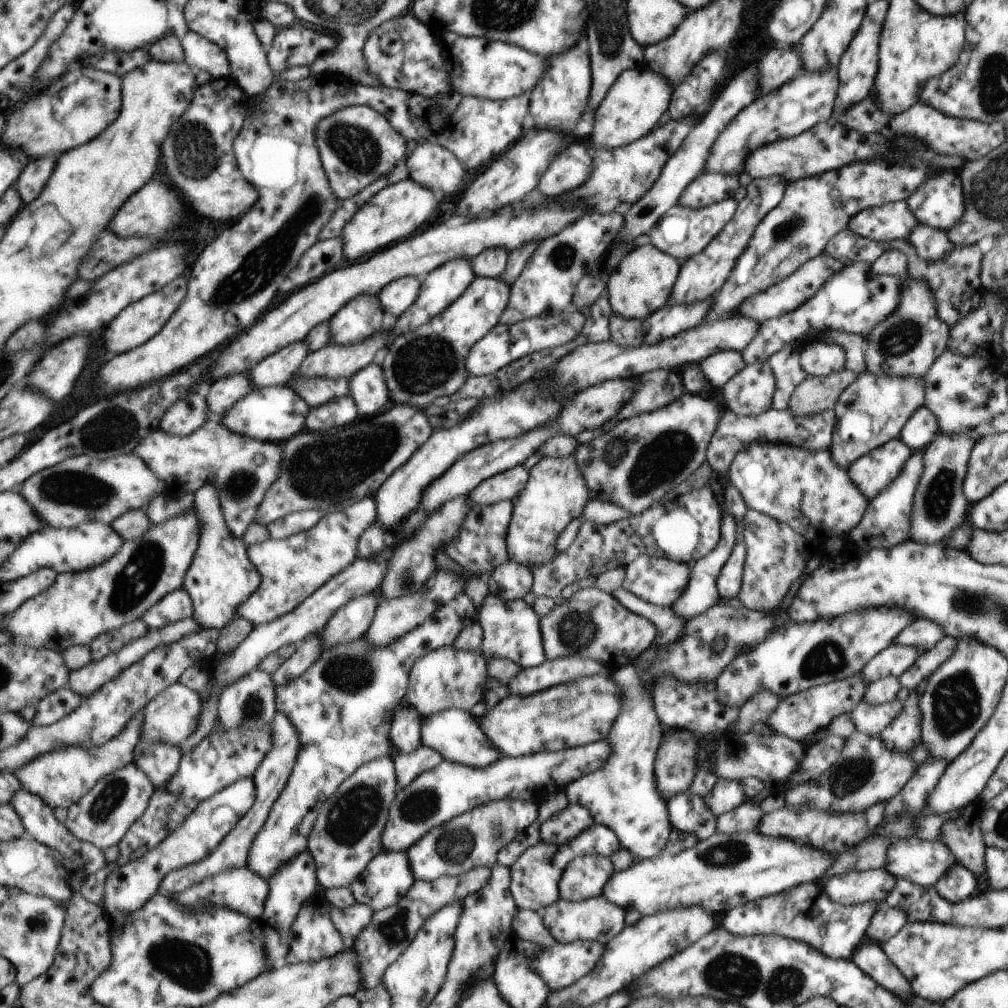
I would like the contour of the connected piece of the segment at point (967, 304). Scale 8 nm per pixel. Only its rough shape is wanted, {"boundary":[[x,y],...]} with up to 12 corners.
{"boundary":[[903,239],[911,276],[925,281],[938,316],[952,325],[985,289],[981,250],[953,247],[936,261]]}

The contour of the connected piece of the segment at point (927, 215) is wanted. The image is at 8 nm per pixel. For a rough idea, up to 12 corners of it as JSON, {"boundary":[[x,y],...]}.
{"boundary":[[957,171],[906,198],[919,223],[947,232],[964,211]]}

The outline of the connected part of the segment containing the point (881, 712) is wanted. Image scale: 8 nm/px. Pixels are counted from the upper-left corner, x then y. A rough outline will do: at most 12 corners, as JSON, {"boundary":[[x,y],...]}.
{"boundary":[[898,699],[859,701],[849,713],[855,730],[879,735],[902,711]]}

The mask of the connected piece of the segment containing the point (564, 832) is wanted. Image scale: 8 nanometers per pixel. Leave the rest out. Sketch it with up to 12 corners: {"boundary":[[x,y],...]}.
{"boundary":[[568,804],[537,827],[542,843],[562,845],[594,823]]}

